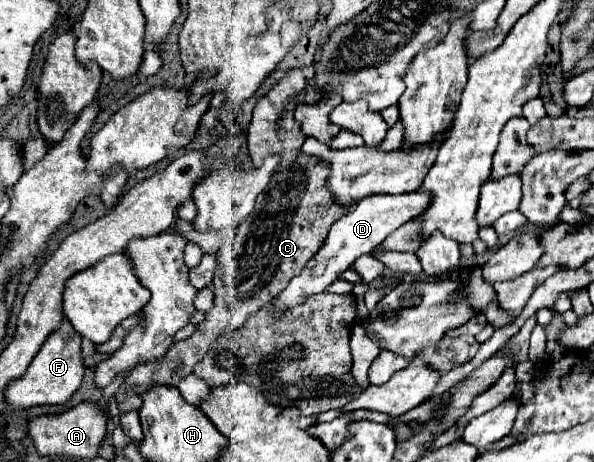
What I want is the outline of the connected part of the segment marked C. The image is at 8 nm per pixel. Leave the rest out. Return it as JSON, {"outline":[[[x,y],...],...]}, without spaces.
{"outline":[[[300,154],[300,158],[292,166],[278,168],[272,174],[268,188],[256,198],[252,214],[238,228],[234,242],[234,246],[238,248],[236,278],[212,280],[214,308],[206,314],[206,320],[198,324],[198,330],[192,334],[192,338],[176,342],[164,356],[162,364],[140,364],[126,374],[116,394],[120,412],[140,410],[142,394],[152,390],[154,386],[178,386],[182,378],[192,374],[194,364],[204,358],[204,354],[210,350],[212,342],[218,340],[218,336],[222,336],[230,328],[244,326],[250,314],[256,314],[256,310],[272,302],[272,298],[278,296],[286,288],[286,284],[302,272],[308,260],[322,246],[330,226],[348,212],[348,208],[338,206],[326,190],[326,176],[328,164],[306,154]]]}

